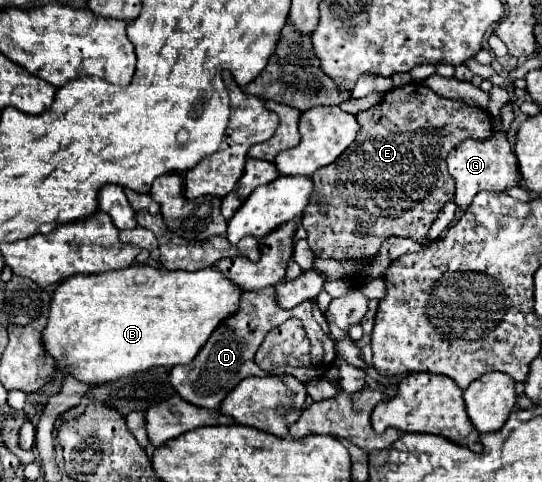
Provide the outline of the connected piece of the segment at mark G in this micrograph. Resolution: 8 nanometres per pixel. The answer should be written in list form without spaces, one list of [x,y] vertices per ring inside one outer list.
[[[493,120],[493,136],[485,142],[477,140],[465,140],[459,146],[455,146],[449,156],[447,156],[447,166],[449,174],[455,180],[455,204],[461,210],[467,210],[475,198],[477,192],[481,190],[491,190],[491,192],[505,192],[507,188],[519,186],[521,174],[517,174],[517,158],[501,132],[501,120]]]

